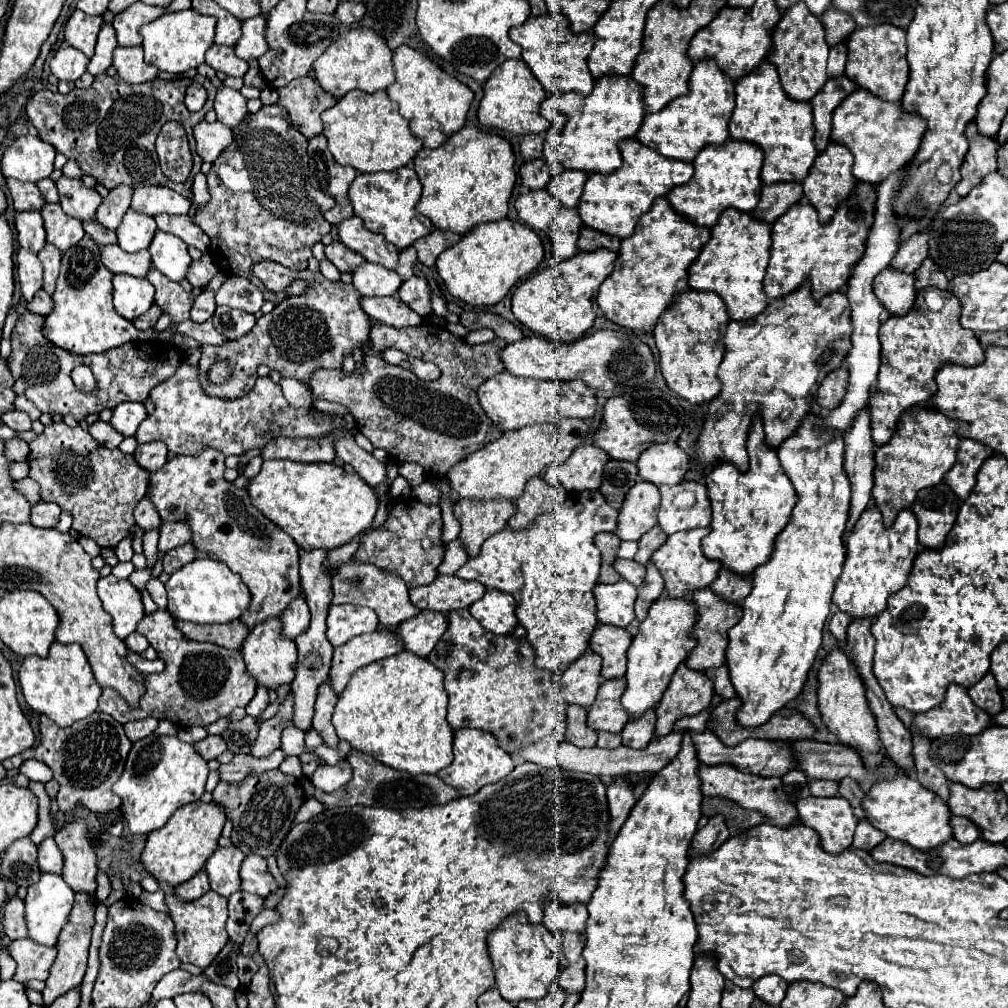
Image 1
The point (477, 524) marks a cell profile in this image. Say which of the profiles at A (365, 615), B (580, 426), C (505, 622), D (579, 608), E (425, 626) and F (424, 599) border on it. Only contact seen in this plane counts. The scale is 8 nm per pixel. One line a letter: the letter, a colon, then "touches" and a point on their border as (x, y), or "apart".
A: apart
B: touches (487, 499)
C: apart
D: touches (485, 540)
E: apart
F: apart

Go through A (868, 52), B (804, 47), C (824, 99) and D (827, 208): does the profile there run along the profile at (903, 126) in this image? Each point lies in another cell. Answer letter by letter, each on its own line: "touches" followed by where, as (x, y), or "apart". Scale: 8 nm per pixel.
A: touches (877, 96)
B: apart
C: touches (835, 109)
D: touches (852, 157)

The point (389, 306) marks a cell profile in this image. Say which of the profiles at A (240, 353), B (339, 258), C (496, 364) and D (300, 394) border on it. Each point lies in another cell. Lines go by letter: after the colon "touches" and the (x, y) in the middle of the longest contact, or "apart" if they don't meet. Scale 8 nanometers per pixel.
A: touches (364, 310)
B: apart
C: touches (398, 328)
D: apart

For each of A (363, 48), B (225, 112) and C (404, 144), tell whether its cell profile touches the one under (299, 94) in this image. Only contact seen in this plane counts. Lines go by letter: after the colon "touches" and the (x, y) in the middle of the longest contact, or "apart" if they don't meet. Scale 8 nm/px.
A: touches (324, 90)
B: apart
C: touches (323, 112)

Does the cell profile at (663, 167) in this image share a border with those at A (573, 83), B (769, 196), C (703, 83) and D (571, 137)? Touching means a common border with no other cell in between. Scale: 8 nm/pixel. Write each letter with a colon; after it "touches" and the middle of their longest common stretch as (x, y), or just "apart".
A: apart
B: apart
C: touches (660, 152)
D: touches (621, 158)

